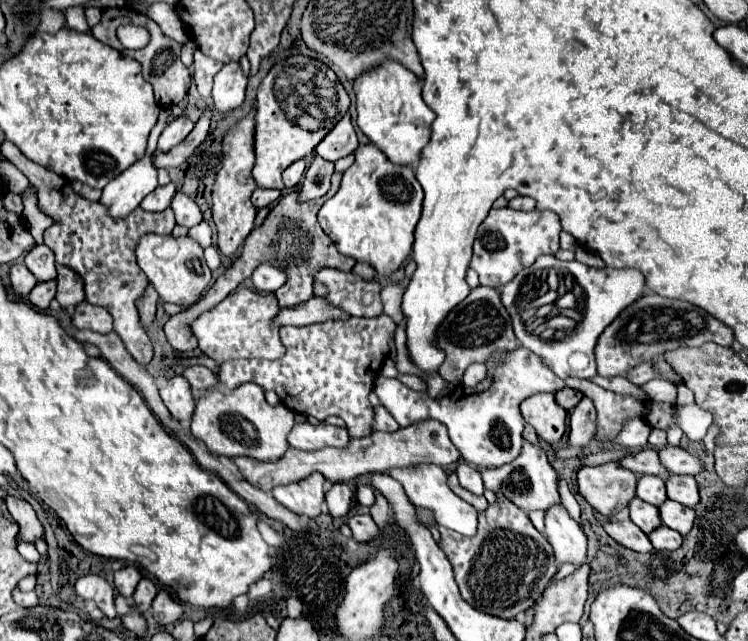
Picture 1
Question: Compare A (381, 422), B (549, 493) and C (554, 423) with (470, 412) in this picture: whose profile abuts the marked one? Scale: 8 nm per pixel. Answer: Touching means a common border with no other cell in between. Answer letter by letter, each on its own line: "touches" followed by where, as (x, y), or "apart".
A: touches (391, 415)
B: touches (507, 462)
C: touches (527, 398)

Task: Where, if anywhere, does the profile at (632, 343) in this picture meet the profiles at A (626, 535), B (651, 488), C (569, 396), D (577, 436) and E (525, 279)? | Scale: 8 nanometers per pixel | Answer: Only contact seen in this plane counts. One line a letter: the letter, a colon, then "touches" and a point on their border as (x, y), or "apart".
A: apart
B: apart
C: apart
D: apart
E: touches (610, 325)

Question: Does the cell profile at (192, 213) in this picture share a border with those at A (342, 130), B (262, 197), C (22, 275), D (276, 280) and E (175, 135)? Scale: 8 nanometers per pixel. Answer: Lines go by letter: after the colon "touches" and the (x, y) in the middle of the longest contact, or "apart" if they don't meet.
A: apart
B: apart
C: apart
D: apart
E: apart

